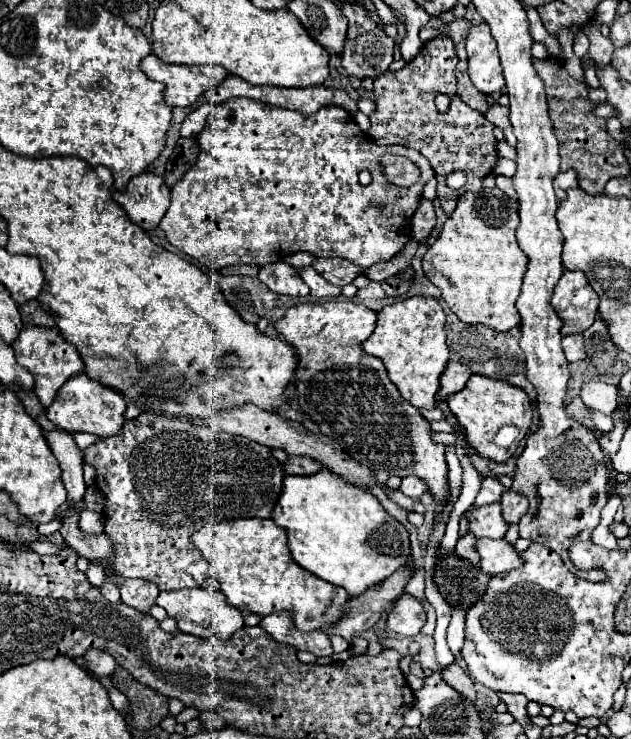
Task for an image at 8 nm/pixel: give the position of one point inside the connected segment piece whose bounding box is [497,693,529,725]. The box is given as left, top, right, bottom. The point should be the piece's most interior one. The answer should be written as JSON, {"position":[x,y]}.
{"position":[516,704]}

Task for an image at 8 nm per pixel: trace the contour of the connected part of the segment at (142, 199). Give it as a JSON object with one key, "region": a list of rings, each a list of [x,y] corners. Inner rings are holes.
{"region":[[[153,173],[133,177],[125,191],[113,191],[113,199],[125,209],[129,219],[145,231],[159,225],[171,203],[169,187],[163,177]]]}

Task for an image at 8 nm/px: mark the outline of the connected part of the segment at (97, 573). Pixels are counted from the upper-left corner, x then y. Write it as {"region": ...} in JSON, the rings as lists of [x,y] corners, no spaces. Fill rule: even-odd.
{"region":[[[90,563],[89,569],[86,572],[86,576],[91,585],[99,588],[105,579],[105,574],[101,566],[94,564],[99,564],[99,563]]]}

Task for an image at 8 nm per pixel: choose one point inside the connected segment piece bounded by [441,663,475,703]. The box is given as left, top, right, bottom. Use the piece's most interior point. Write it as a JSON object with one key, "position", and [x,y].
{"position":[454,675]}

